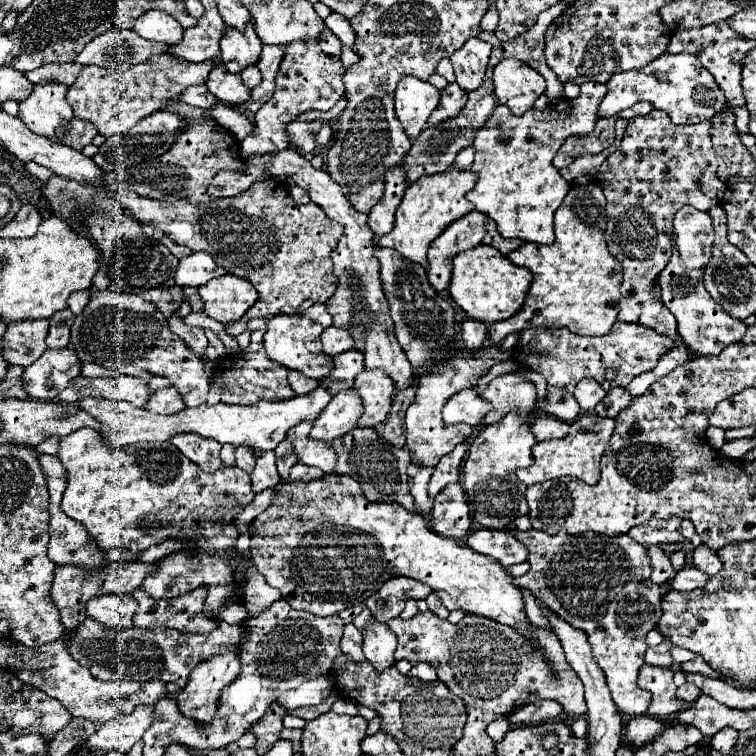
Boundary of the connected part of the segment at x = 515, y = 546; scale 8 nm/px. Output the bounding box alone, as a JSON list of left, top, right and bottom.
[465,528,527,564]

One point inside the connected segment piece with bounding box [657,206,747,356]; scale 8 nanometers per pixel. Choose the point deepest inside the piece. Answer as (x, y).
(706, 328)

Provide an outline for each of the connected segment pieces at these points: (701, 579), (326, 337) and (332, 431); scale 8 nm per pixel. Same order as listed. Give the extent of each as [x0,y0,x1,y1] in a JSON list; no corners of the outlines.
[[669,568,709,590],[323,326,353,356],[311,390,363,442]]

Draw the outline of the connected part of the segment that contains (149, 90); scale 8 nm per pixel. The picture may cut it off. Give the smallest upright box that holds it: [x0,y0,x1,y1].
[67,54,215,138]

